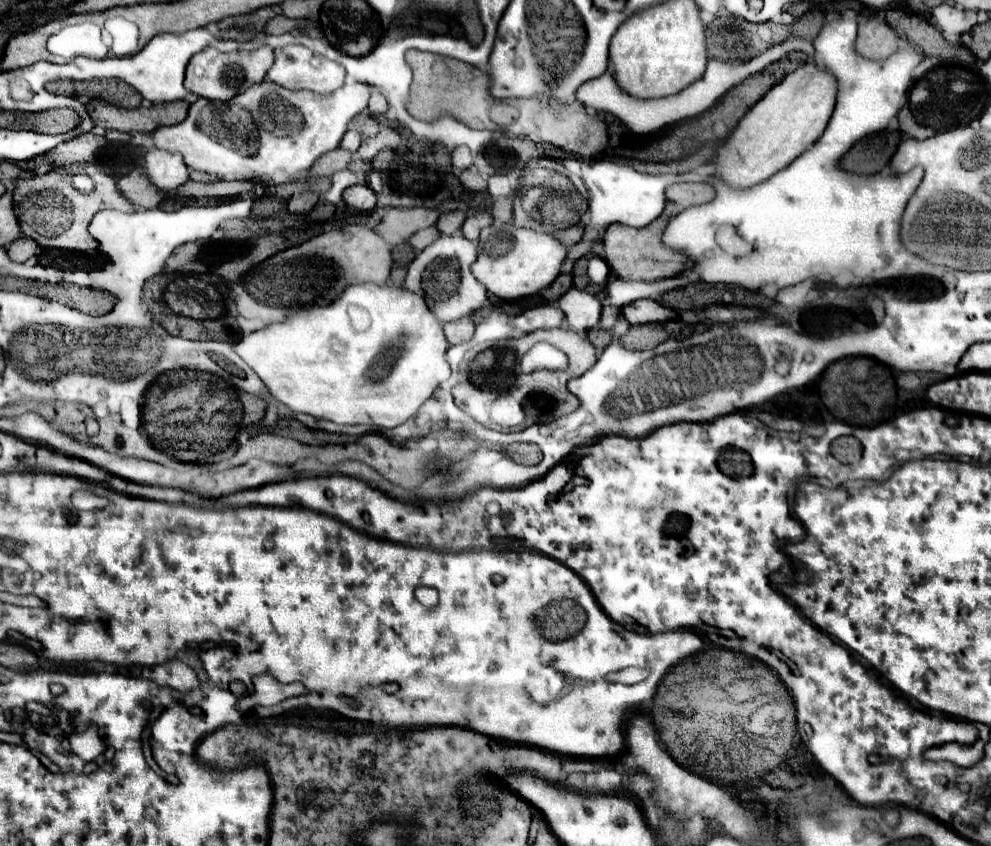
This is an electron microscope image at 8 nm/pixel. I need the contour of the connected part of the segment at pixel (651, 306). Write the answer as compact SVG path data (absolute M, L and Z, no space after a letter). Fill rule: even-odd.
M635 300L621 308L621 316L629 324L649 324L649 322L667 322L677 318L677 314L655 300Z

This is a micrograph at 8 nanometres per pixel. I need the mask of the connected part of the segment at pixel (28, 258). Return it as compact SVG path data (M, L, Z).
M17 238L9 246L7 254L9 254L11 260L15 260L17 263L35 262L35 264L38 264L37 250L41 250L40 247L35 242L31 242L29 238Z

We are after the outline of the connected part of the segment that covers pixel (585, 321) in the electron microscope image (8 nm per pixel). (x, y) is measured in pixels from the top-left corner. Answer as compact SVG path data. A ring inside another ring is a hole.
M571 288L573 294L565 294L559 298L559 308L565 314L567 326L579 334L585 334L591 328L597 328L601 318L601 302L585 292Z

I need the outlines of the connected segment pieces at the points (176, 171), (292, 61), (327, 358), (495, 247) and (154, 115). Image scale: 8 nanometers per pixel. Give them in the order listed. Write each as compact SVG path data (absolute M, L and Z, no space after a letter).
M157 148L147 150L145 170L151 184L163 192L171 192L189 180L189 168L185 166L181 154L163 152Z
M285 46L275 54L275 64L273 68L267 72L267 78L287 90L311 90L317 94L331 94L337 88L343 86L345 82L345 68L325 56L319 56L315 52L311 52L305 46Z
M351 284L351 288L345 288L345 292L339 296L339 300L333 300L331 304L323 306L323 308L309 308L303 312L295 312L295 316L287 316L283 322L273 322L257 332L251 334L243 334L239 342L233 344L233 350L253 368L253 372L263 380L263 384L267 386L269 394L285 404L289 410L293 412L301 412L301 414L309 414L313 418L323 418L323 420L331 420L335 424L369 424L369 426L379 426L379 428L395 428L403 422L407 422L409 418L413 418L417 414L417 410L421 408L421 404L433 394L433 390L445 382L451 376L451 368L445 360L445 352L447 352L449 344L445 340L443 334L443 326L441 322L433 316L433 312L427 308L423 296L413 294L405 288L399 286L377 286L377 284Z
M491 224L481 232L479 256L473 264L475 278L501 300L515 300L533 296L547 288L559 274L565 262L567 248L551 234L539 234L527 228L515 228L509 224Z
M91 100L87 104L87 112L93 116L95 126L105 130L119 130L119 132L153 132L159 126L179 124L189 110L189 102L167 102L149 108L117 108L103 100Z

